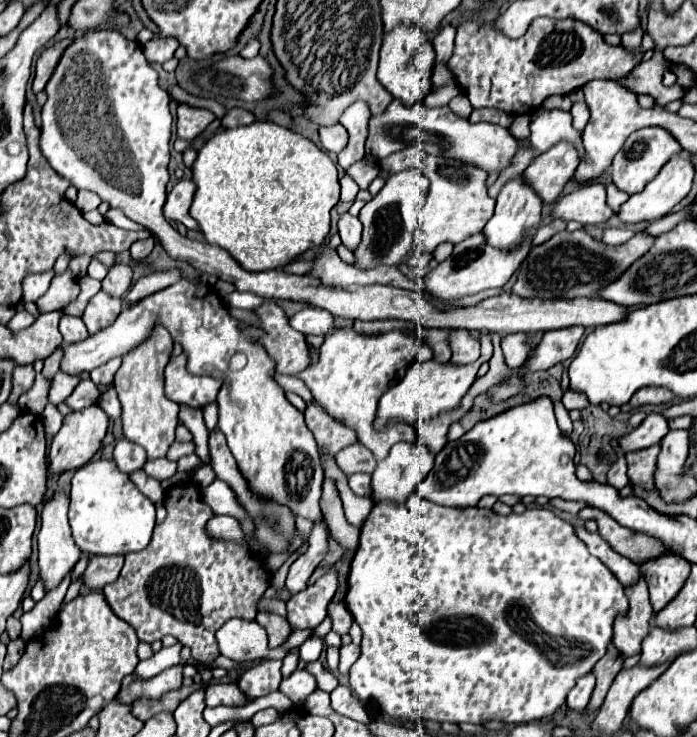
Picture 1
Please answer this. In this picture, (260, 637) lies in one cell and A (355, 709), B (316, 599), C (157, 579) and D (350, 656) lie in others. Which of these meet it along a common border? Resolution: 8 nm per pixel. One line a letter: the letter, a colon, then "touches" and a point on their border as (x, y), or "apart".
A: apart
B: apart
C: touches (223, 624)
D: apart

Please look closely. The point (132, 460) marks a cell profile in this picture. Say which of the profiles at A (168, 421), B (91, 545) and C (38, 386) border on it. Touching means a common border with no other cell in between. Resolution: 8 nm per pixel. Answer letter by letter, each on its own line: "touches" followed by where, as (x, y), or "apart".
A: touches (139, 445)
B: touches (119, 468)
C: apart

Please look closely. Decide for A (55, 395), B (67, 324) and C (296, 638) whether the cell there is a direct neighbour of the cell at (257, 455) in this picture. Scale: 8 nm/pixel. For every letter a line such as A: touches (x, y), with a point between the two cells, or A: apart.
A: touches (70, 374)
B: touches (77, 342)
C: apart

